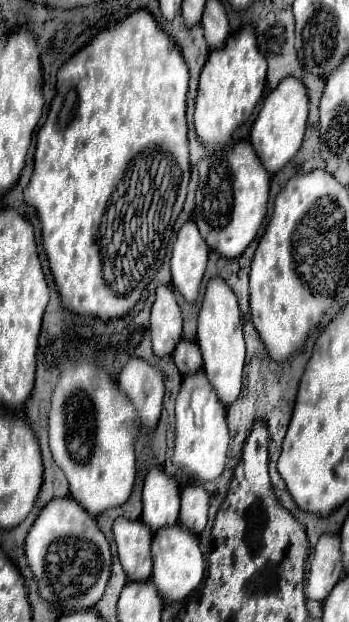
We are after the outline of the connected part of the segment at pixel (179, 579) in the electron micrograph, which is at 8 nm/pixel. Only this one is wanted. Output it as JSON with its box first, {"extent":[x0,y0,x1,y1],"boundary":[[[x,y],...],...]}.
{"extent":[150,525,206,603],"boundary":[[[182,525],[164,527],[154,533],[152,562],[153,570],[150,579],[154,581],[158,593],[162,593],[162,599],[166,603],[186,599],[202,583],[204,571],[206,571],[206,563],[204,563],[204,555],[200,551],[200,545],[198,545],[198,537],[194,533],[182,529]]]}

